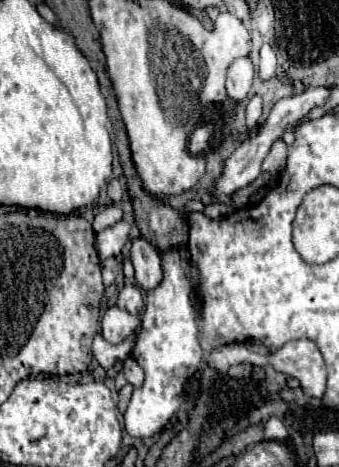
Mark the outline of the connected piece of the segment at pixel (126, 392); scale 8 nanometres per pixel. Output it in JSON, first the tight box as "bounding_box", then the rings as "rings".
{"bounding_box":[118,383,134,413],"rings":[[[126,383],[126,385],[120,389],[120,393],[118,393],[118,411],[120,411],[120,413],[126,411],[128,401],[130,401],[130,397],[132,397],[132,391],[134,391],[134,387],[132,387],[130,383]]]}

